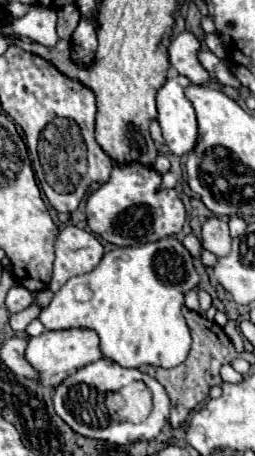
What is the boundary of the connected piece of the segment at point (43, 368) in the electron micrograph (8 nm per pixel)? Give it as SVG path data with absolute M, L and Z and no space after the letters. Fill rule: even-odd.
M68 328L68 330L44 332L36 338L30 338L28 348L26 348L26 360L36 370L40 370L40 382L44 386L58 386L66 376L74 374L76 370L80 370L86 364L92 364L100 358L104 358L104 354L100 350L98 334L90 328Z

